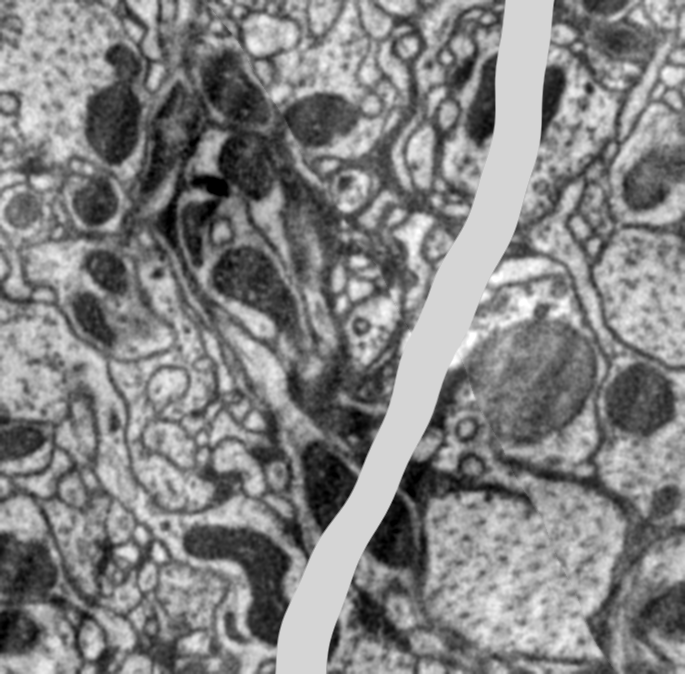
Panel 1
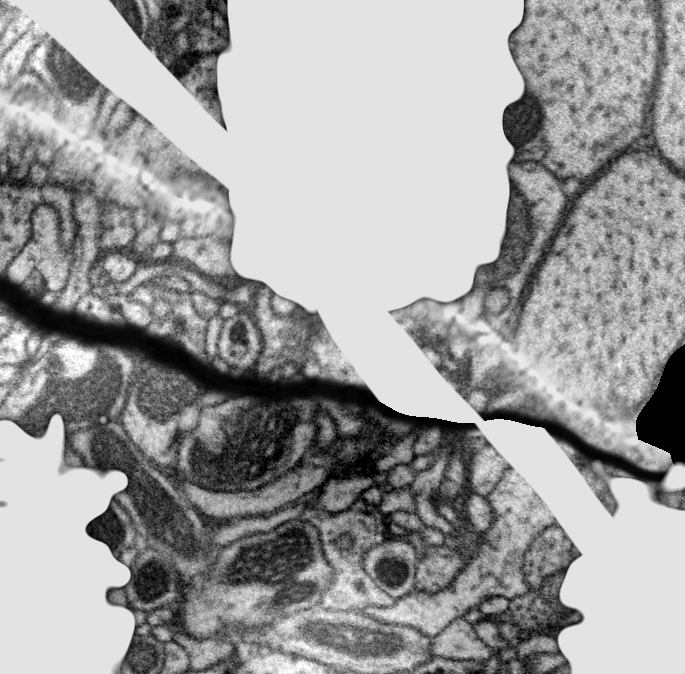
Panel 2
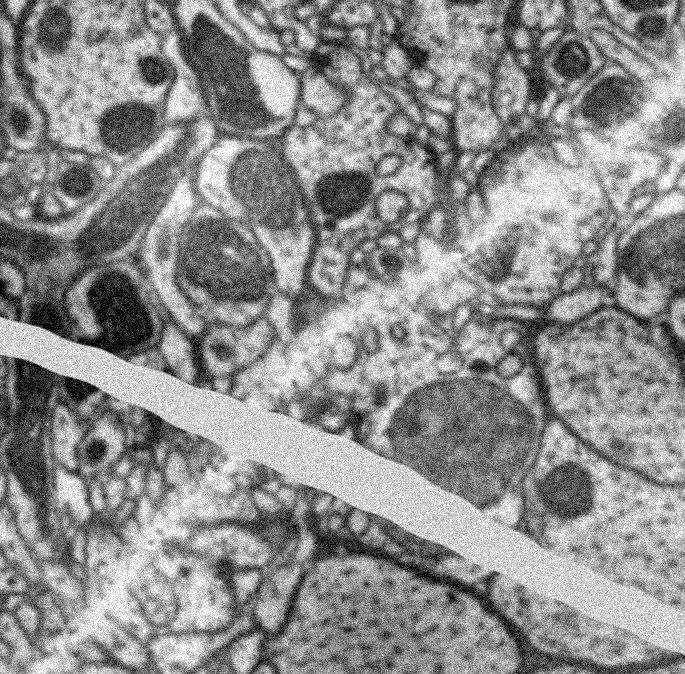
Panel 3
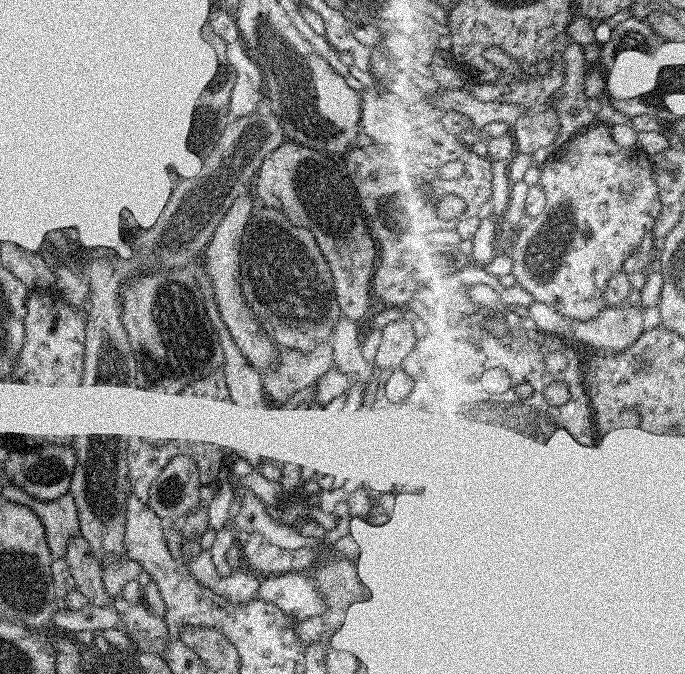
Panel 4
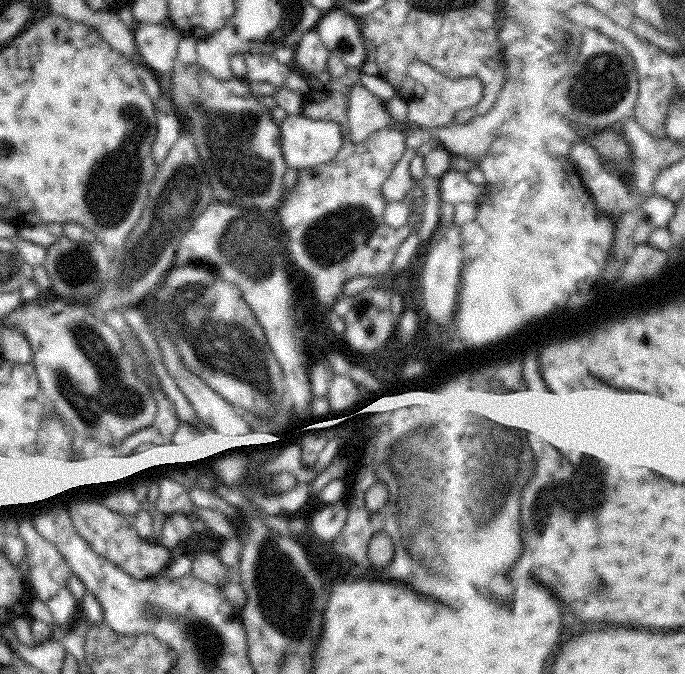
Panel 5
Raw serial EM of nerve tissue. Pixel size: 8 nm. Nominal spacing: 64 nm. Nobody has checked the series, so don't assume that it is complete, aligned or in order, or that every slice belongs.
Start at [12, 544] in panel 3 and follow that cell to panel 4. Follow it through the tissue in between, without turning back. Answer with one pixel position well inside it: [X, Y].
[86, 569]

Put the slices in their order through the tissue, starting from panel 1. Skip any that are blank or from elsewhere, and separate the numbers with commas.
1, 5, 2, 4, 3

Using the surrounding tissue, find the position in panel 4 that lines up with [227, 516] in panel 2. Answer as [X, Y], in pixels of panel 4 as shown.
[216, 263]

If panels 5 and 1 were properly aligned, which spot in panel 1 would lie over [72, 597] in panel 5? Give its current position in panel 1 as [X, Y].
[138, 541]

